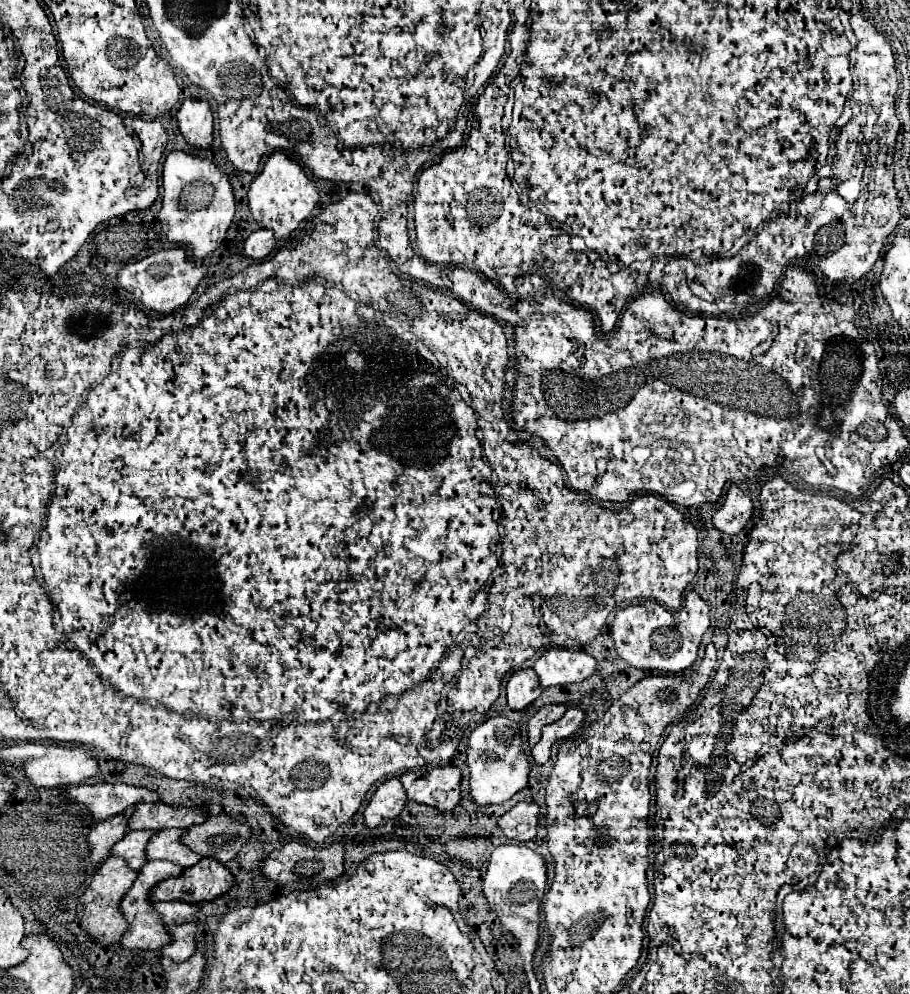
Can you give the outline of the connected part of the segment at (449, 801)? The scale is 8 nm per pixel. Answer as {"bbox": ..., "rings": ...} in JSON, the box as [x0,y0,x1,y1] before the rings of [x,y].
{"bbox":[401,767,461,811],"rings":[[[435,767],[427,771],[407,771],[401,777],[409,801],[431,805],[443,811],[459,803],[461,771],[457,767]]]}

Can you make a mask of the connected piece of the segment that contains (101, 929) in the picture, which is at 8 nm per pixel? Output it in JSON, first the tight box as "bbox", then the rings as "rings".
{"bbox":[77,857,137,947],"rings":[[[109,857],[103,867],[93,875],[93,881],[89,883],[89,887],[85,889],[85,893],[79,897],[77,901],[77,917],[79,917],[79,923],[81,923],[81,929],[87,931],[87,935],[103,945],[103,947],[109,947],[109,945],[117,945],[121,935],[127,931],[127,921],[125,917],[119,913],[117,905],[123,897],[123,893],[131,887],[131,883],[135,881],[137,877],[137,871],[129,869],[127,863],[119,857]]]}

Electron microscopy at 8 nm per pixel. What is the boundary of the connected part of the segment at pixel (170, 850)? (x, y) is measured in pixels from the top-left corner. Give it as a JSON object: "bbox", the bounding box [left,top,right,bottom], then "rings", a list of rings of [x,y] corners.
{"bbox":[147,829,201,867],"rings":[[[163,829],[151,835],[147,843],[147,859],[167,859],[181,867],[195,865],[201,857],[181,843],[181,829]]]}

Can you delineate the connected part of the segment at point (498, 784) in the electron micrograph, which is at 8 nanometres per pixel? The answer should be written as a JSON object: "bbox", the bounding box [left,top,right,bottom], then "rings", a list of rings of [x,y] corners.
{"bbox":[467,719,529,805],"rings":[[[491,719],[481,723],[467,741],[467,767],[469,767],[469,795],[477,805],[503,803],[527,785],[529,757],[523,753],[519,733],[511,719]]]}

